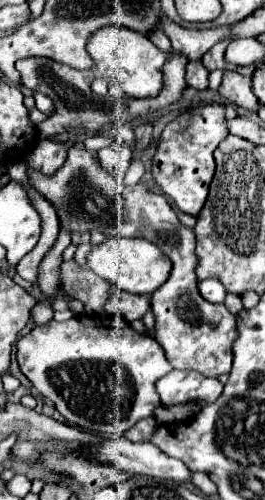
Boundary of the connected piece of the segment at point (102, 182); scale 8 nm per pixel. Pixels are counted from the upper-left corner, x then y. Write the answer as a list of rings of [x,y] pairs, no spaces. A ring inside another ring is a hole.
[[[79,145],[69,149],[67,161],[57,173],[41,175],[41,171],[27,165],[27,175],[29,183],[57,209],[59,227],[65,233],[101,231],[105,237],[141,237],[155,243],[173,261],[171,277],[151,295],[155,341],[165,349],[173,369],[189,369],[205,377],[219,377],[231,371],[237,317],[231,315],[225,305],[215,305],[201,297],[195,275],[195,233],[179,223],[163,195],[153,193],[141,181],[125,185],[123,177],[107,173],[99,159]]]

